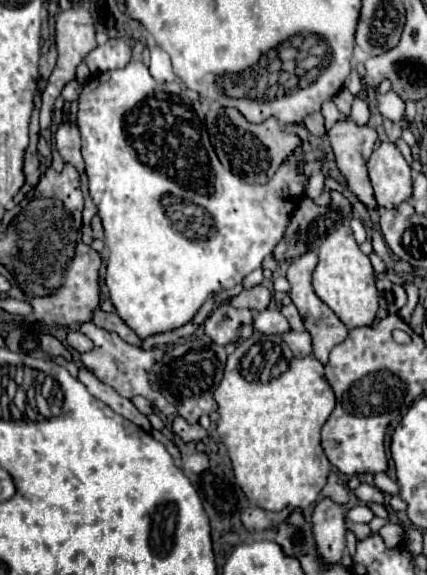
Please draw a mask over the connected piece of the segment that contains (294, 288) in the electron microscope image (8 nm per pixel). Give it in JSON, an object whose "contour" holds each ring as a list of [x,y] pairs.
{"contour":[[[311,252],[311,254],[303,254],[303,258],[295,258],[295,262],[291,262],[291,266],[289,266],[289,270],[287,270],[287,280],[289,280],[289,284],[291,284],[291,300],[293,300],[293,304],[297,306],[297,310],[299,310],[299,316],[301,316],[301,320],[303,320],[303,326],[305,326],[305,330],[311,334],[311,338],[313,338],[313,356],[321,362],[321,364],[325,364],[327,362],[327,358],[329,358],[329,352],[333,350],[333,346],[337,346],[337,344],[341,344],[345,338],[347,338],[347,328],[345,328],[345,324],[335,316],[335,312],[327,306],[327,304],[323,304],[319,298],[317,298],[317,294],[313,292],[313,288],[311,288],[311,274],[313,274],[313,270],[315,270],[315,266],[317,266],[317,256]]]}

